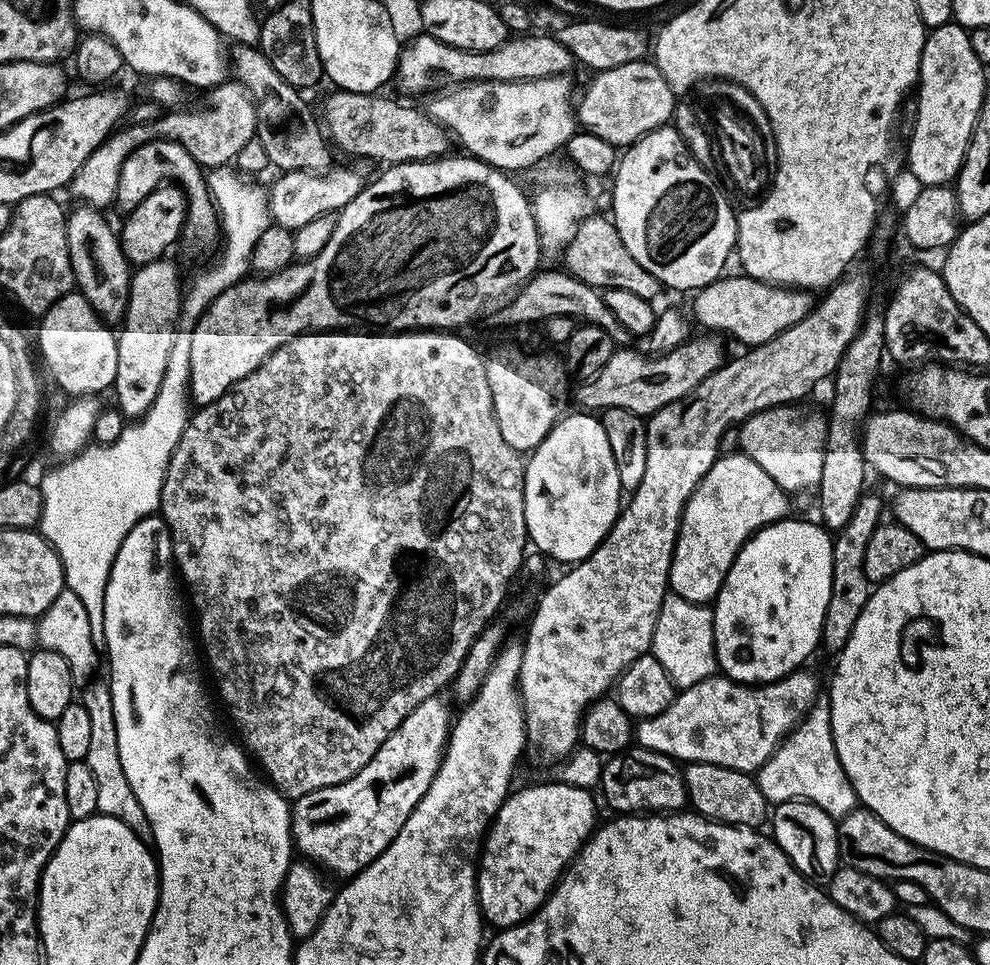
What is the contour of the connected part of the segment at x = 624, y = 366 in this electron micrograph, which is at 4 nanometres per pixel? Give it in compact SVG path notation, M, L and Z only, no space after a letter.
M716 334L700 335L704 336L698 337L697 340L688 338L676 348L653 356L643 351L631 352L631 347L628 346L621 347L613 352L610 362L602 366L596 377L583 381L577 387L580 388L577 392L575 389L574 400L577 400L580 403L577 405L584 410L621 408L645 418L651 416L662 406L690 394L690 390L694 390L698 382L714 374L714 370L718 370L720 365L725 363L725 341Z

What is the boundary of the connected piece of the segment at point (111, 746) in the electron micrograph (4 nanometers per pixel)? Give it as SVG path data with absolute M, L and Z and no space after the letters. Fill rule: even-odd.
M107 683L90 685L85 690L84 696L82 696L82 702L86 706L86 711L90 713L90 750L88 751L86 763L90 766L90 771L94 773L94 779L98 781L97 813L101 816L118 818L123 824L130 826L130 830L134 830L137 836L141 838L147 837L149 831L146 814L142 810L138 798L134 798L134 790L130 790L130 782L126 782L126 774L122 770L122 758L118 754L118 734L116 733L116 723L114 722L111 687Z

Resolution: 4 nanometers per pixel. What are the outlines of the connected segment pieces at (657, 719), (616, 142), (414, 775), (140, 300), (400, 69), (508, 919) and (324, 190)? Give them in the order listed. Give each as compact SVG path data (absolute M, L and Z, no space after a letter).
M794 671L788 676L783 676L781 680L769 684L740 684L723 674L707 676L702 682L694 682L694 686L679 689L670 706L662 710L662 714L654 714L645 720L636 720L635 743L646 750L670 756L677 762L713 764L755 774L772 757L776 747L803 720L818 699L816 691L820 688L819 682L816 681L814 673L804 671Z
M653 61L628 62L613 70L599 72L592 79L581 100L579 97L577 101L577 123L583 131L617 148L631 147L648 132L667 125L675 115L676 93Z
M437 694L414 706L414 710L410 710L410 714L402 718L398 730L394 730L394 734L390 734L390 738L382 742L378 754L374 754L374 758L370 758L370 762L366 762L366 766L362 766L362 770L358 770L354 778L326 786L322 790L314 790L294 801L290 808L292 838L295 851L303 859L319 866L325 873L333 872L336 876L351 878L370 866L370 862L374 862L374 858L378 858L382 850L386 850L386 846L394 842L398 830L406 826L406 818L410 818L414 806L418 806L426 790L430 790L430 782L434 782L434 774L438 772L444 749L448 747L448 733L454 723L454 712L448 709L448 704L442 697L443 695Z
M171 259L155 260L139 265L132 272L132 285L128 295L128 309L118 328L116 345L118 346L118 374L114 385L116 404L120 412L128 418L139 418L150 410L154 398L158 398L158 386L162 386L162 374L166 374L166 361L170 355L170 345L174 343L176 323L180 320L182 307L182 286L180 272L171 264Z
M552 34L517 35L489 52L467 52L461 48L446 46L446 42L438 42L433 36L419 35L401 47L394 77L394 84L412 96L420 96L423 92L432 94L437 90L447 90L477 80L510 82L563 76L571 73L571 68L574 68L570 50L566 50L566 46L562 46L562 42L558 42Z
M563 782L555 783L532 784L529 788L520 789L517 787L505 798L504 805L490 821L478 861L476 895L480 897L481 917L487 923L489 920L494 926L493 929L512 928L533 916L598 827L593 793L586 788Z
M333 166L323 172L307 172L294 170L293 172L280 172L277 180L273 182L268 193L268 215L271 223L279 228L298 229L306 226L306 222L314 222L322 214L339 213L358 194L366 183L365 177L360 177L352 168L339 168Z

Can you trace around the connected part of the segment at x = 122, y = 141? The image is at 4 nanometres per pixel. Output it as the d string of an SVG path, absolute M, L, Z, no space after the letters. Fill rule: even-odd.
M235 82L216 85L207 96L208 105L205 108L182 106L177 110L168 110L160 120L152 124L129 123L109 136L102 146L98 146L98 150L94 150L94 154L90 154L90 158L86 158L86 162L82 162L78 174L74 174L70 191L80 199L77 201L89 208L107 209L107 204L111 205L116 199L118 178L122 174L124 159L143 144L149 144L157 138L173 140L186 146L190 158L198 161L205 170L231 165L232 159L248 143L256 140L256 104L252 95Z

